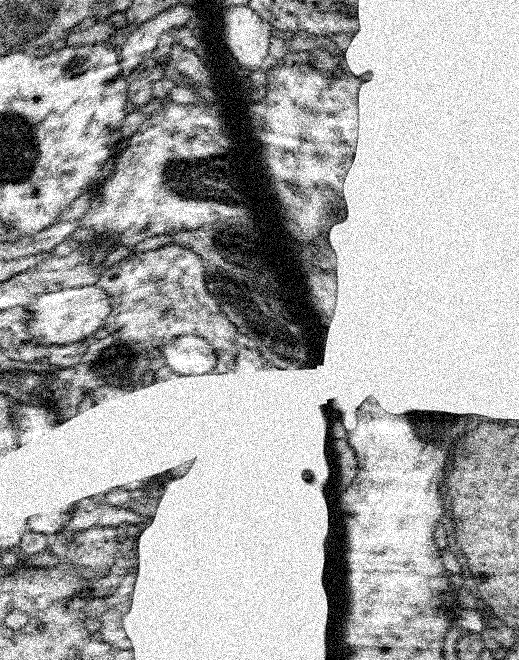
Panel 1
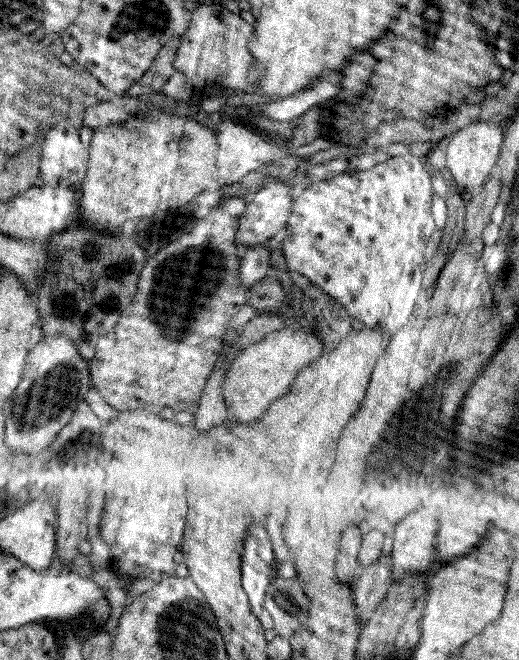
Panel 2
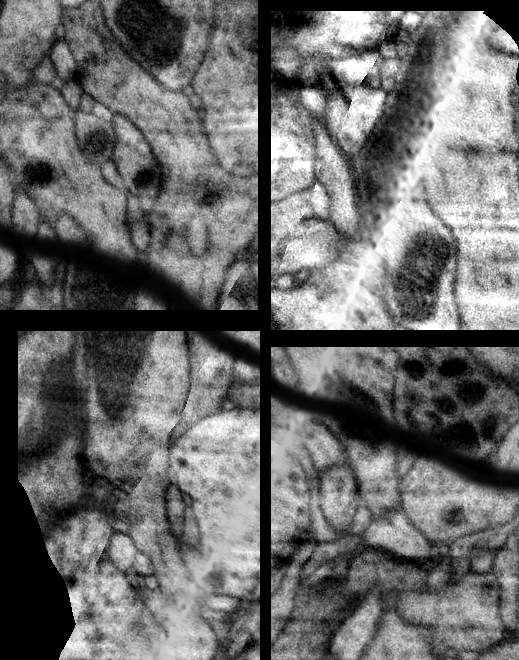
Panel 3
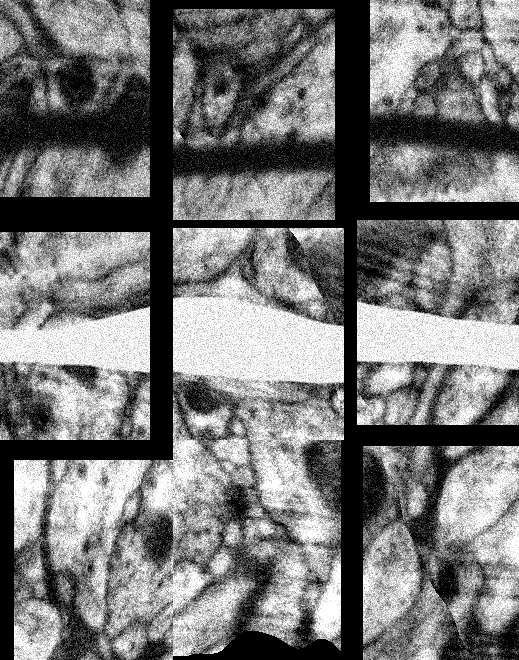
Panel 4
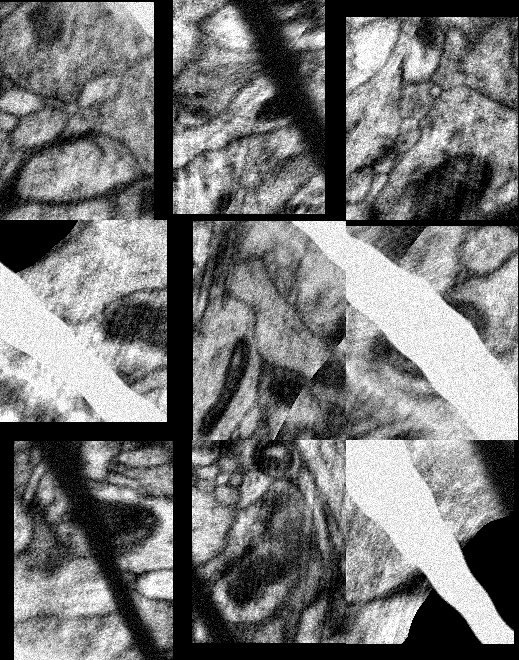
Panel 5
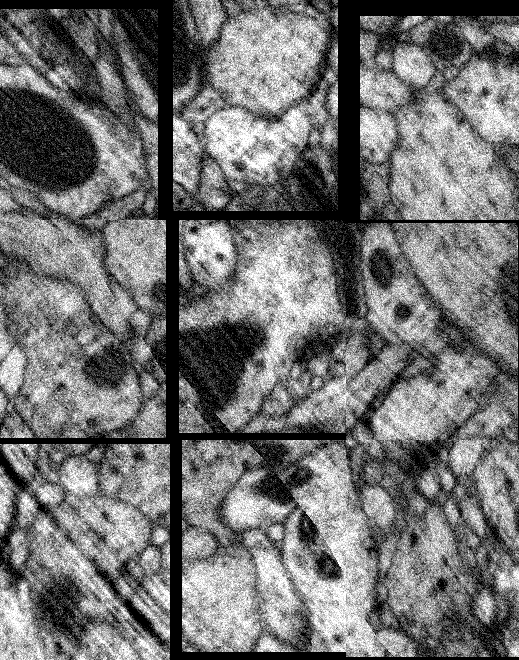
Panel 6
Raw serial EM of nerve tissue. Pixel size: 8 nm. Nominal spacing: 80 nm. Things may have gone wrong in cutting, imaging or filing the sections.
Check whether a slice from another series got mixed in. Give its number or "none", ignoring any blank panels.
1

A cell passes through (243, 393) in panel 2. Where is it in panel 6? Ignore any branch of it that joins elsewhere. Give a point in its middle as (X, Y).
(138, 249)

